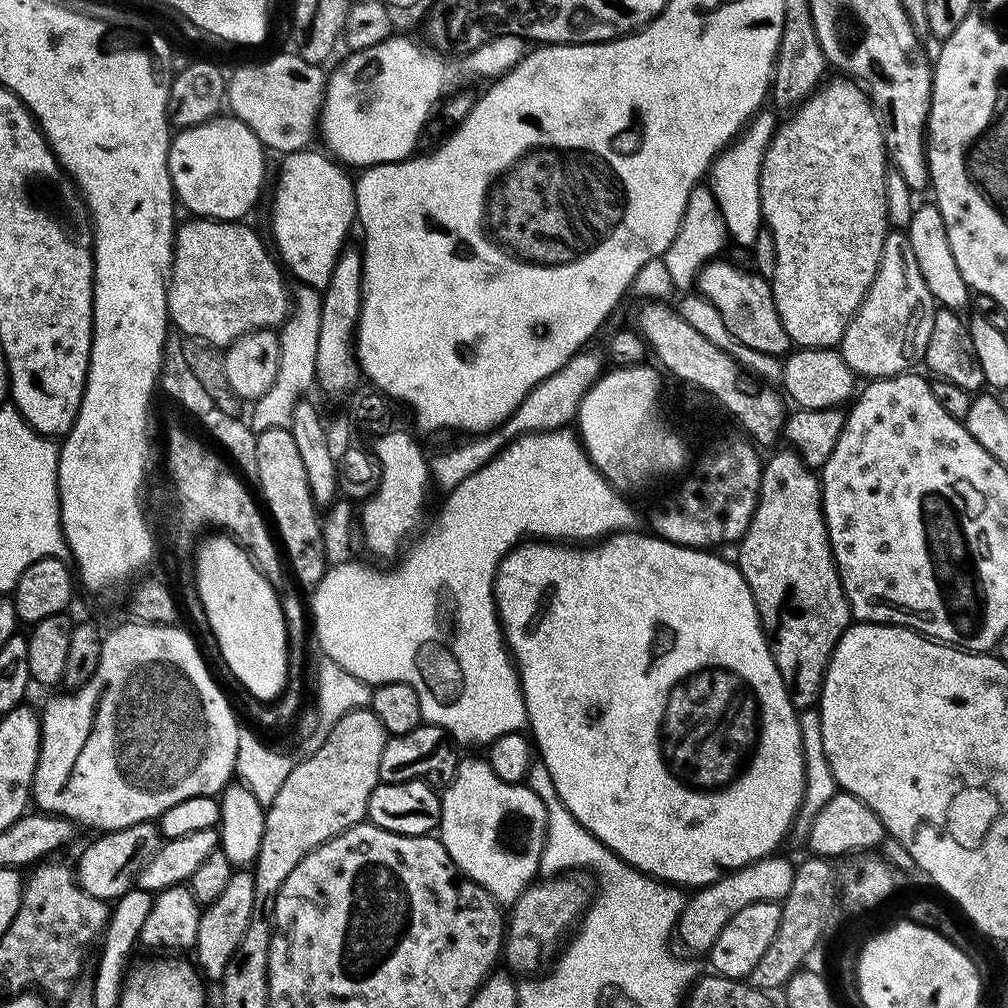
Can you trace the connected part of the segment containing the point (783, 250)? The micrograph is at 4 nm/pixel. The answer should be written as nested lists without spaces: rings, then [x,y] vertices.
[[[847,78],[829,79],[820,85],[819,89],[812,93],[803,104],[799,105],[791,113],[788,121],[781,123],[772,135],[770,146],[764,155],[762,162],[762,174],[760,175],[760,201],[762,202],[762,214],[764,224],[774,234],[774,246],[776,247],[776,269],[770,277],[774,302],[778,310],[778,318],[786,330],[793,345],[802,348],[836,348],[840,339],[844,337],[846,326],[852,320],[852,315],[863,302],[864,295],[874,282],[876,271],[880,265],[880,255],[884,240],[888,237],[890,225],[886,214],[886,174],[890,167],[888,152],[884,148],[884,129],[882,121],[867,92],[854,80]]]

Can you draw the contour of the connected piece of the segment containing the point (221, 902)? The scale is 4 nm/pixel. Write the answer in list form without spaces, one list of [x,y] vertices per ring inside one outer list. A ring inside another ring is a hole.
[[[248,870],[233,871],[230,882],[226,882],[226,890],[222,890],[222,894],[218,894],[218,898],[214,898],[214,902],[201,911],[198,922],[194,960],[209,981],[219,982],[224,977],[226,966],[230,966],[242,942],[242,934],[246,934],[246,926],[250,926],[253,914],[254,878],[252,873]]]

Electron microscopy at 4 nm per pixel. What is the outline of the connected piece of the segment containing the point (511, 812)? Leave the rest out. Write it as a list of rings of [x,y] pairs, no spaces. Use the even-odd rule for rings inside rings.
[[[484,758],[461,759],[457,763],[454,778],[442,792],[438,839],[442,841],[444,849],[459,866],[460,871],[478,886],[485,888],[497,904],[511,906],[528,889],[529,884],[537,879],[547,829],[546,806],[542,798],[534,794],[532,788],[524,784],[502,782],[502,778],[494,774],[494,770]]]

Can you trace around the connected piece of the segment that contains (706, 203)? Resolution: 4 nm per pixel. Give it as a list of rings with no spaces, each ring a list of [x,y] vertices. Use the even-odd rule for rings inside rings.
[[[701,182],[694,190],[690,190],[690,198],[686,202],[686,210],[682,214],[682,222],[678,226],[678,234],[670,242],[670,246],[664,252],[663,260],[666,262],[666,270],[670,270],[670,282],[673,289],[691,289],[696,283],[696,277],[700,275],[700,269],[709,260],[717,259],[729,243],[726,222],[722,218],[722,210],[718,210],[718,202],[714,202],[714,194],[707,183]]]

